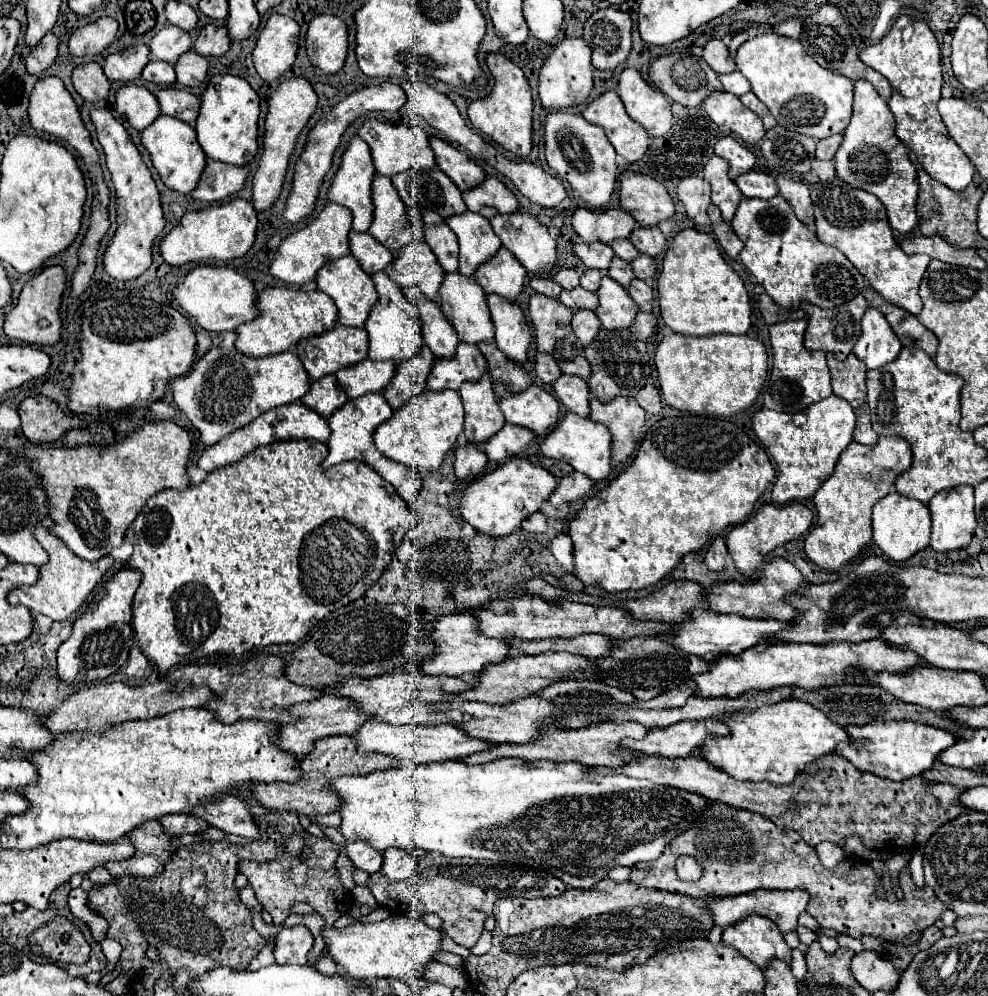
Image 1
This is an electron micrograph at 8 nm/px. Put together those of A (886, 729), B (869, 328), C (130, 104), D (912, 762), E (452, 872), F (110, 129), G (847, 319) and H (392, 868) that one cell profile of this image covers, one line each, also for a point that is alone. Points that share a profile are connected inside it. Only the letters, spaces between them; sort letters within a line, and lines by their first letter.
A D
B
C
E
F
G
H

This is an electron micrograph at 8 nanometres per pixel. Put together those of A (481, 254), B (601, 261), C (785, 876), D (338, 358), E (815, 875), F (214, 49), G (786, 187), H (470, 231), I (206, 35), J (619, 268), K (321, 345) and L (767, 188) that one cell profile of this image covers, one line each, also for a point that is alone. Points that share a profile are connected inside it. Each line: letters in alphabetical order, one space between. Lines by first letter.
A H
B
C E
D K
F I
G
J
L

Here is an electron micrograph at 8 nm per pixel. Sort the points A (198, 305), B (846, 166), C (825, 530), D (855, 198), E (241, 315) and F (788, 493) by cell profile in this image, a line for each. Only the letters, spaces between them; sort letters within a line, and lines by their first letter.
A E
B
C
D
F

